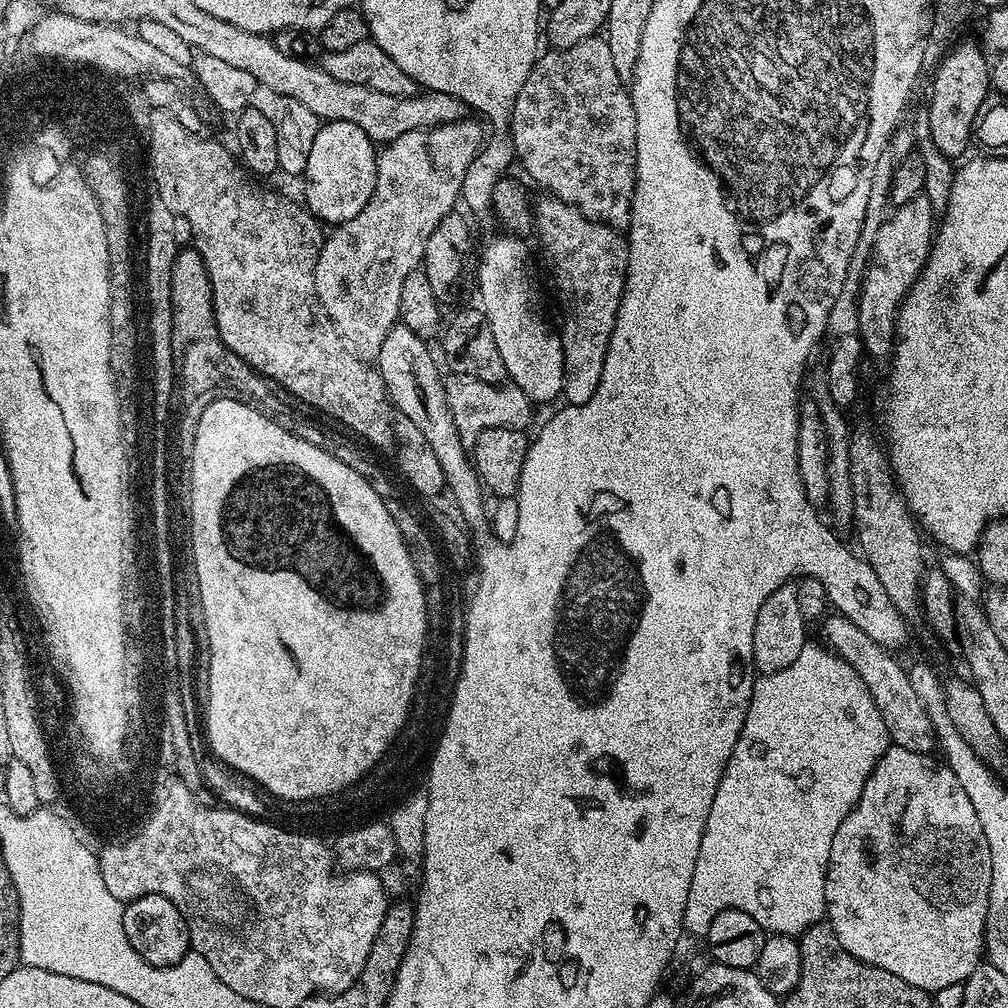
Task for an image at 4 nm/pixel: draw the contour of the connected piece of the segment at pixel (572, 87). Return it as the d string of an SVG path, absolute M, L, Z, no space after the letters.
M601 35L591 36L576 43L572 47L561 49L549 49L548 53L539 55L536 64L515 99L514 110L511 114L512 134L515 144L515 152L519 165L524 166L527 174L542 187L550 190L553 197L566 204L574 205L589 220L595 220L617 230L625 229L631 220L633 193L636 190L636 166L637 166L637 114L634 110L632 95L627 83L615 69L614 58L610 55L610 46L605 37Z

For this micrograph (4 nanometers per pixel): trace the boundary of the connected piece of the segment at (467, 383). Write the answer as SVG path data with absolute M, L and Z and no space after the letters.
M449 375L444 382L446 398L450 406L450 414L465 445L475 445L482 430L487 428L518 428L527 429L532 420L534 404L515 384L508 382L503 386L487 384L478 378L469 376Z

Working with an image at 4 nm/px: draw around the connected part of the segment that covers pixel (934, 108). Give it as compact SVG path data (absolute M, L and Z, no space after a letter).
M960 44L940 65L936 68L936 77L932 80L932 97L928 100L926 113L929 120L929 137L933 140L934 146L946 157L963 157L964 151L974 140L974 129L976 118L980 115L990 93L990 60L987 55L975 44Z

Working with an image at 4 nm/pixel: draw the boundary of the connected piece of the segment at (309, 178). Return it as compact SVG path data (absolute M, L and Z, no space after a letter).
M342 120L321 123L318 134L314 134L314 146L310 146L310 158L306 158L302 177L303 183L308 183L303 200L308 211L328 226L344 224L354 218L374 194L377 155L377 145L361 126Z

